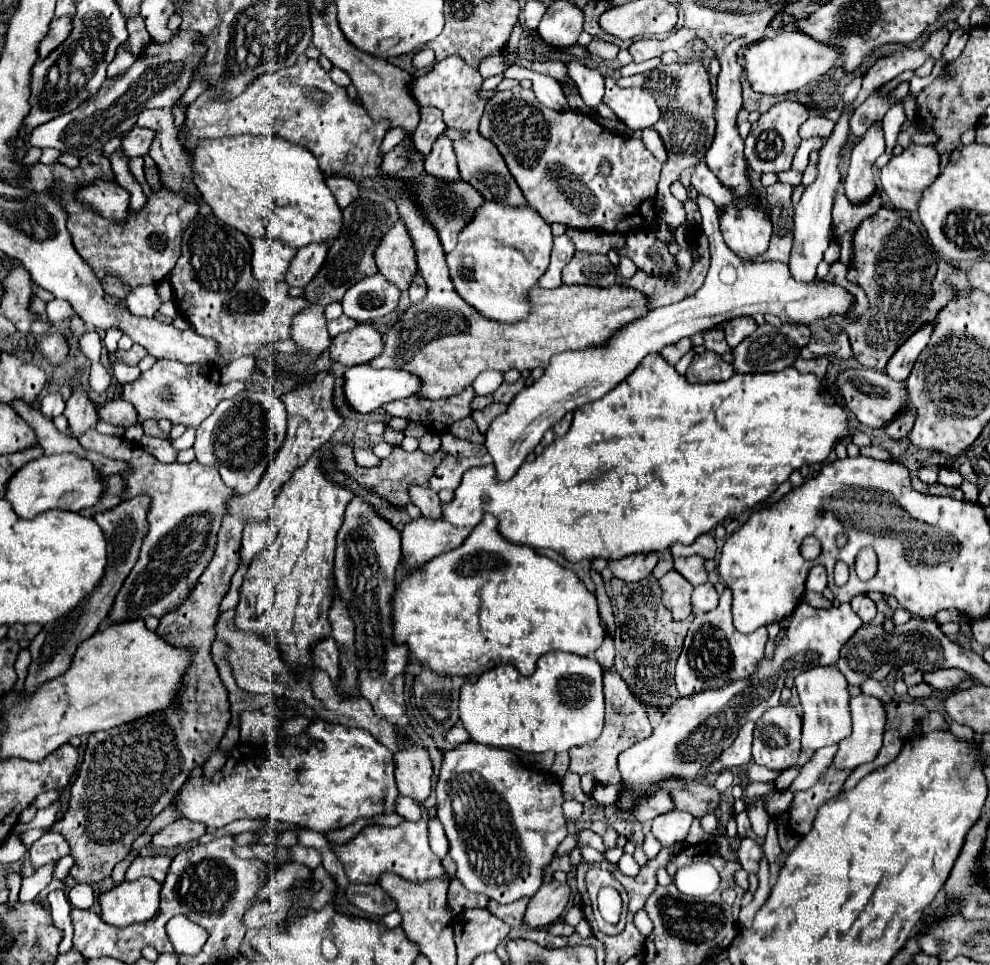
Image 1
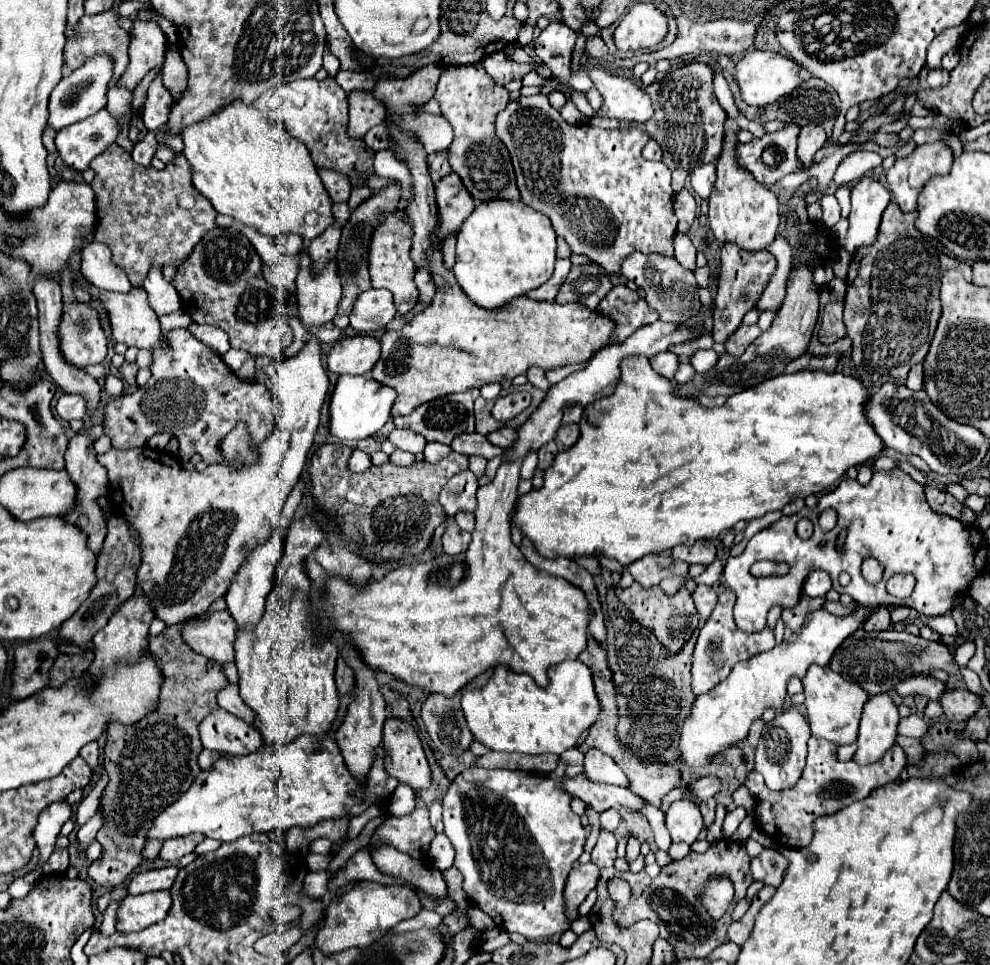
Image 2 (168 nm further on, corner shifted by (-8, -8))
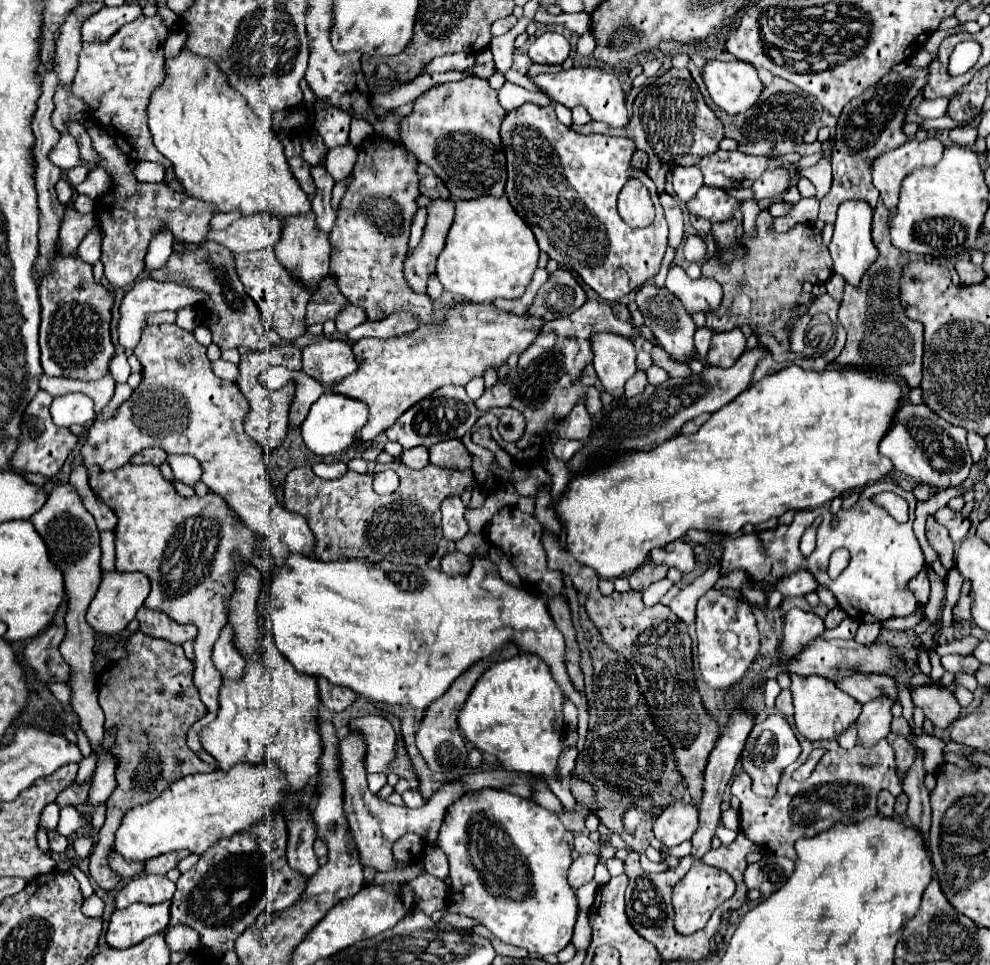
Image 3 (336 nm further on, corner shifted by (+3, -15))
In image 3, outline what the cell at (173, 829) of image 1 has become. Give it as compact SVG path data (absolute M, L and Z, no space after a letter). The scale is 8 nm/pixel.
M170 852L166 856L156 856L154 860L146 860L144 862L144 872L148 874L166 874L168 870L176 868L178 860L186 858L190 852Z

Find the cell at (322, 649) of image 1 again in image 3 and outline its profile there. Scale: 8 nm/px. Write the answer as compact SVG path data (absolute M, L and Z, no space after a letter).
M318 678L318 686L320 686L322 704L332 712L342 712L356 700L356 694L350 688L334 686L326 678Z

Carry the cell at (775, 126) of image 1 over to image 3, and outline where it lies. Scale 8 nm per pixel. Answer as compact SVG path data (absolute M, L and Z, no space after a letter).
M718 150L710 156L704 156L698 168L704 174L706 186L746 188L746 184L750 186L754 180L758 180L758 176L762 176L768 162L768 156L750 156L740 150Z

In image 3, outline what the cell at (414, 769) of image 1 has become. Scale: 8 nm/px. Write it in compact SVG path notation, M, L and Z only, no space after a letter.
M376 714L356 718L350 722L352 730L360 730L366 738L366 772L388 774L396 758L396 732L392 724Z

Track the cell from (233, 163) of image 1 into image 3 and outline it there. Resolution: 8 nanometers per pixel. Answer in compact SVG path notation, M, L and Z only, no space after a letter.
M180 52L174 60L166 62L166 80L164 84L152 94L150 98L150 106L148 106L148 126L150 126L150 132L152 132L152 138L154 138L154 144L158 148L158 152L168 158L172 162L172 168L174 168L174 174L178 178L178 182L182 184L182 188L186 190L188 196L192 198L198 198L198 200L204 200L204 202L210 202L214 206L214 212L216 214L226 214L226 212L240 212L242 216L254 216L258 212L270 212L270 216L278 216L278 220L284 220L286 216L302 216L306 212L312 210L312 204L310 204L310 198L302 192L302 188L298 188L298 180L294 180L294 174L290 172L290 166L288 166L288 160L284 156L284 148L282 148L282 142L280 142L280 136L272 130L272 126L264 124L246 104L246 100L228 84L226 76L206 58L198 58L190 52Z

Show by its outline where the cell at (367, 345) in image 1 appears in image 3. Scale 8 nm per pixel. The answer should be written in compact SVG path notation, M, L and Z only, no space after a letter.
M324 338L302 350L302 370L322 386L334 386L358 370L352 344L344 338Z

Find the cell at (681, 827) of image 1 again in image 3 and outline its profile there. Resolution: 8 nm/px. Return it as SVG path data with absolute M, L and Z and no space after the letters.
M688 798L674 800L656 820L654 820L654 836L662 842L662 846L678 846L684 840L690 840L698 828L698 810Z

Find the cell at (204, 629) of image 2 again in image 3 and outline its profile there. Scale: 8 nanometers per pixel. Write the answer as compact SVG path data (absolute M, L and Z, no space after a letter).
M140 608L138 610L138 622L140 622L140 630L148 636L154 636L154 638L162 638L162 640L168 640L172 644L178 644L182 646L184 642L192 642L196 640L196 628L194 624L178 624L174 620L170 620L166 614L162 612L152 612L152 610L146 610L146 608Z

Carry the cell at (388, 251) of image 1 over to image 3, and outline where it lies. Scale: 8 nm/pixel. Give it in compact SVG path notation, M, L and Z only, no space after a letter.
M372 134L358 148L358 162L352 170L354 180L342 198L336 224L330 232L332 260L330 272L336 276L340 292L354 306L362 306L370 320L382 320L396 310L406 308L422 322L432 320L432 302L424 294L408 288L402 262L408 252L410 222L416 212L418 160L408 154L400 144Z

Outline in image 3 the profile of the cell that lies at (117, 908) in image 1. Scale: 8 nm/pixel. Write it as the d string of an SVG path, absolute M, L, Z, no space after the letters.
M132 904L124 910L114 910L106 930L106 942L112 948L130 948L144 938L166 928L170 920L168 904Z

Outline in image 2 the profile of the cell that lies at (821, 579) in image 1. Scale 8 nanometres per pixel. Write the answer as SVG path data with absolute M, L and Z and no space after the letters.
M813 571L803 583L803 593L809 597L823 597L829 589L831 589L831 577L825 571Z

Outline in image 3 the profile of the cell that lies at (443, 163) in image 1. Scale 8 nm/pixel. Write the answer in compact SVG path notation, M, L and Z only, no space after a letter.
M432 200L426 212L428 216L426 216L422 240L404 260L406 282L418 294L426 292L428 274L434 272L436 258L442 252L446 232L450 230L450 224L454 218L454 202L452 200Z

